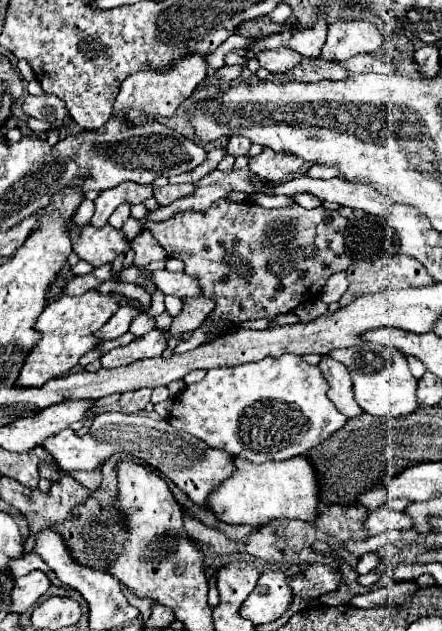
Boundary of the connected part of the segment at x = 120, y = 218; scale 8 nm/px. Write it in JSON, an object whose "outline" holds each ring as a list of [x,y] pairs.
{"outline":[[[124,203],[124,205],[120,205],[120,207],[112,213],[112,217],[110,217],[108,223],[110,223],[114,229],[122,229],[122,225],[126,223],[128,217],[130,217],[130,205]]]}

